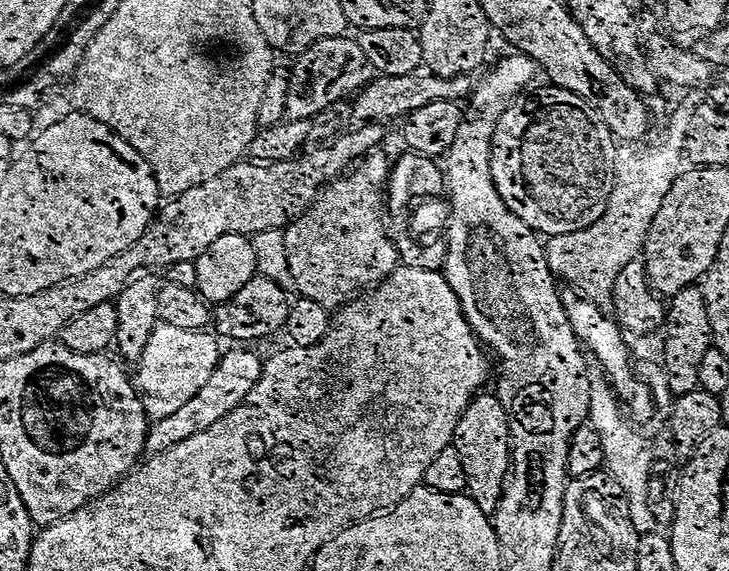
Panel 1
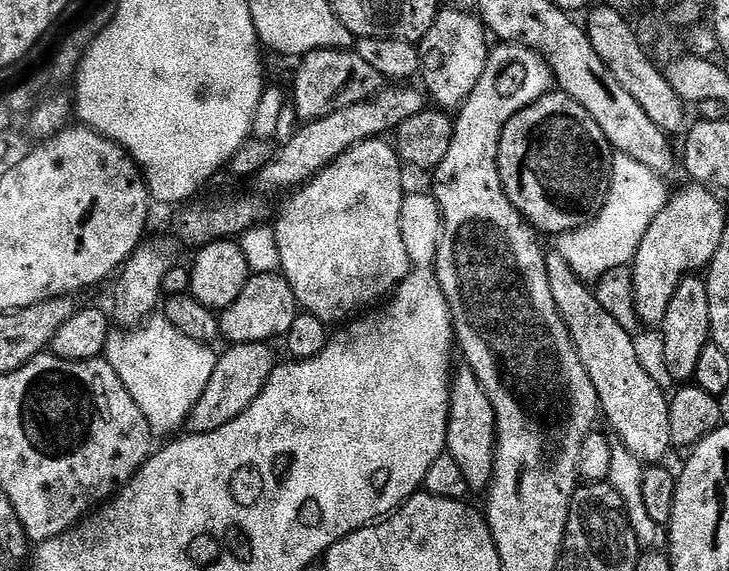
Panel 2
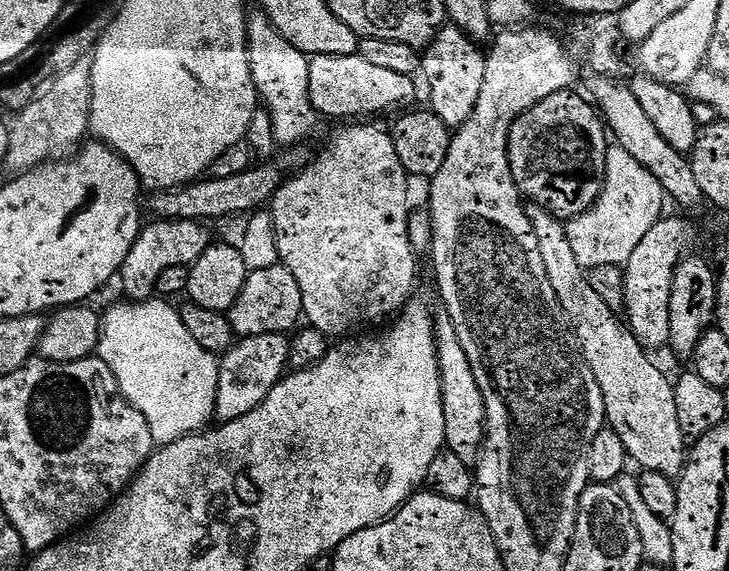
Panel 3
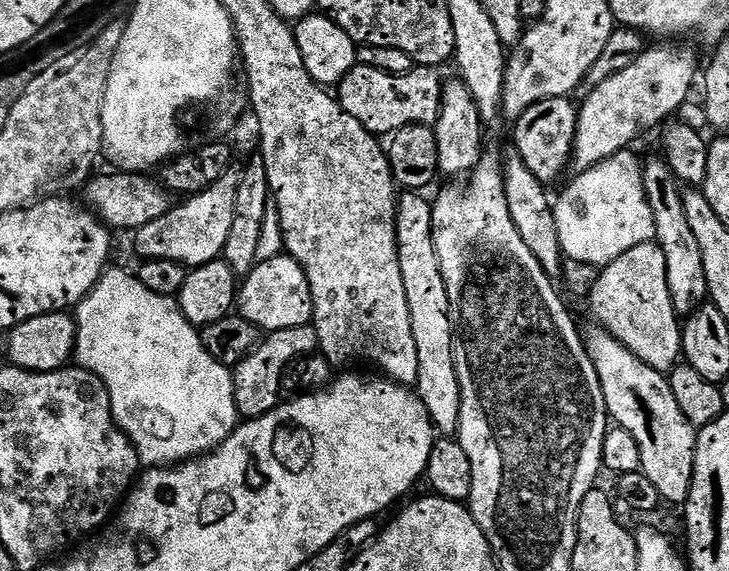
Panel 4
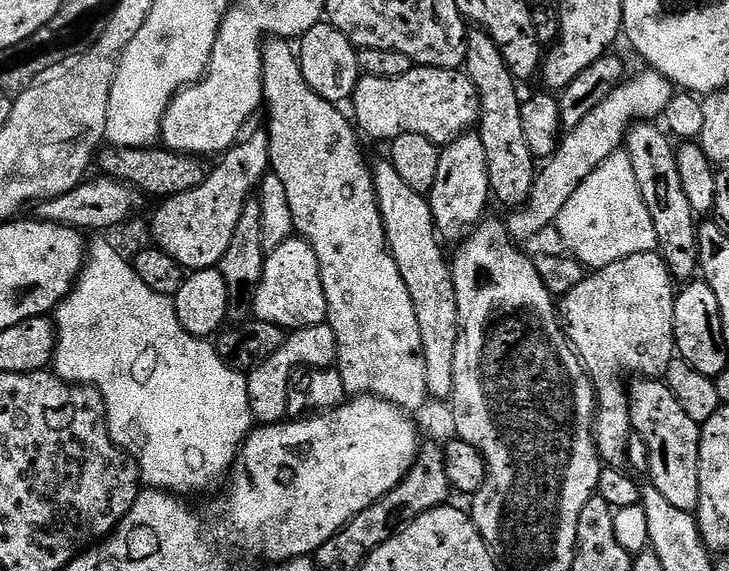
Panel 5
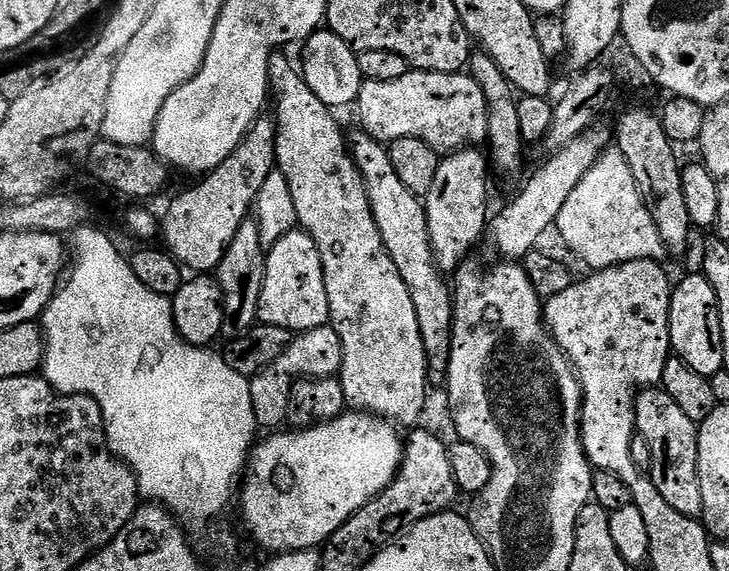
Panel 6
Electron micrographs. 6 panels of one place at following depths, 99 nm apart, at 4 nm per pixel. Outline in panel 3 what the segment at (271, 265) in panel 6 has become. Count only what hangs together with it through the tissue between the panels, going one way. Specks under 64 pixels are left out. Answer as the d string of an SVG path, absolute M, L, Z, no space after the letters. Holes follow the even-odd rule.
M286 266L249 272L238 302L234 302L231 312L227 313L229 322L240 338L261 336L264 332L291 333L301 323L299 320L302 320L303 316L302 290L294 274Z

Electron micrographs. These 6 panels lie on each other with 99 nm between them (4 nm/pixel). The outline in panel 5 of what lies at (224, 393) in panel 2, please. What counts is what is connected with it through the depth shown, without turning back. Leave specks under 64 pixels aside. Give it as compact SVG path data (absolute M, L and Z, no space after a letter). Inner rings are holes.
M325 322L318 326L297 328L275 348L260 365L247 373L248 398L253 417L261 425L279 424L288 416L290 385L297 369L331 368L336 363L336 339L332 327Z

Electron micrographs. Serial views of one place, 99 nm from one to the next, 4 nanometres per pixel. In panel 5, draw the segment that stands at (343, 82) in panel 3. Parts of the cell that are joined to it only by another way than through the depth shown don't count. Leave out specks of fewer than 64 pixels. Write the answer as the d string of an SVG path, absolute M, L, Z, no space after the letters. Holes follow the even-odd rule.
M413 66L402 78L374 78L361 75L352 93L350 107L356 111L355 123L365 137L390 142L402 134L422 134L438 146L449 144L480 119L480 95L467 74L451 68L425 68Z

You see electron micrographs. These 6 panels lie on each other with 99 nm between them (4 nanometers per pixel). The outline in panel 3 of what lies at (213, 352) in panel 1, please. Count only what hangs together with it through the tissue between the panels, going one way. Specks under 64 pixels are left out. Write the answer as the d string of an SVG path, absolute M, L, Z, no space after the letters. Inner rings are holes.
M153 298L151 300L142 300L139 302L123 302L124 304L116 304L107 313L102 316L102 327L100 330L100 347L98 349L98 359L106 362L106 366L110 366L110 370L114 374L114 378L120 387L120 393L128 400L128 405L134 410L138 410L142 414L142 418L146 418L146 426L150 426L150 434L153 441L157 445L163 446L173 444L187 436L195 436L198 432L203 432L209 427L208 423L213 423L216 414L216 395L218 394L218 386L220 385L220 365L217 357L211 356L206 350L202 350L202 346L198 346L198 342L194 342L190 330L186 330L186 322L182 322L180 312L172 309L167 299Z

